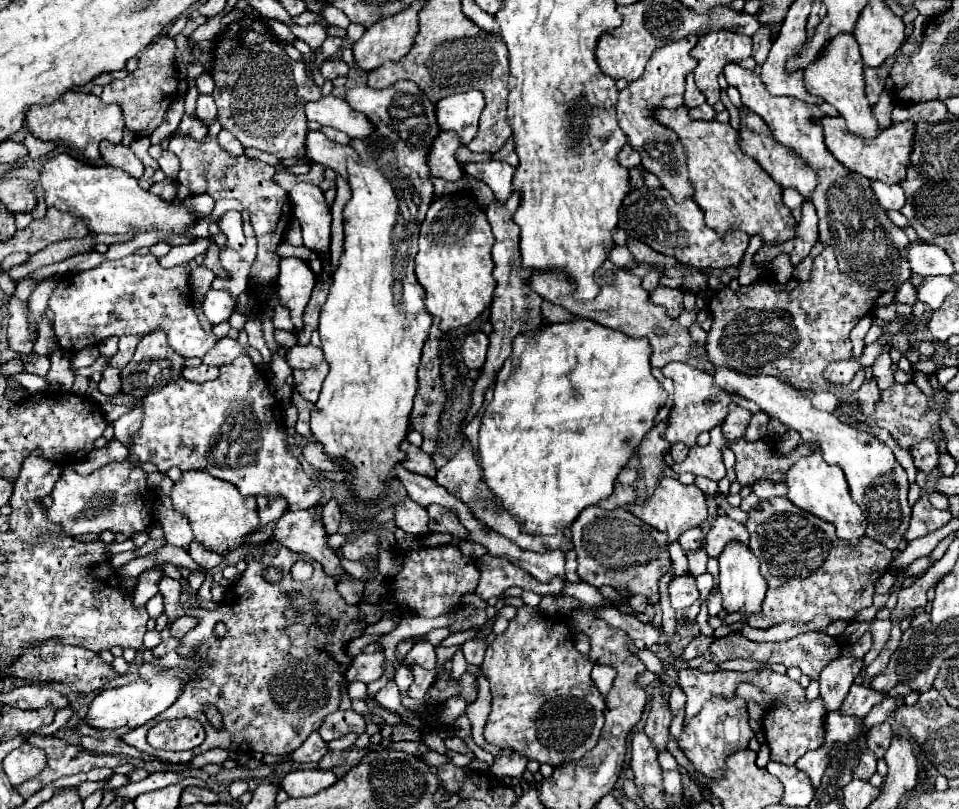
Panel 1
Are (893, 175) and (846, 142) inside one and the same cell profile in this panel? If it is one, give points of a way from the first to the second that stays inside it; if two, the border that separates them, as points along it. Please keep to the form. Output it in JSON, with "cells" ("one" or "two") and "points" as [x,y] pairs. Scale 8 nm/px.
{"cells":"one","points":[[861,159]]}

